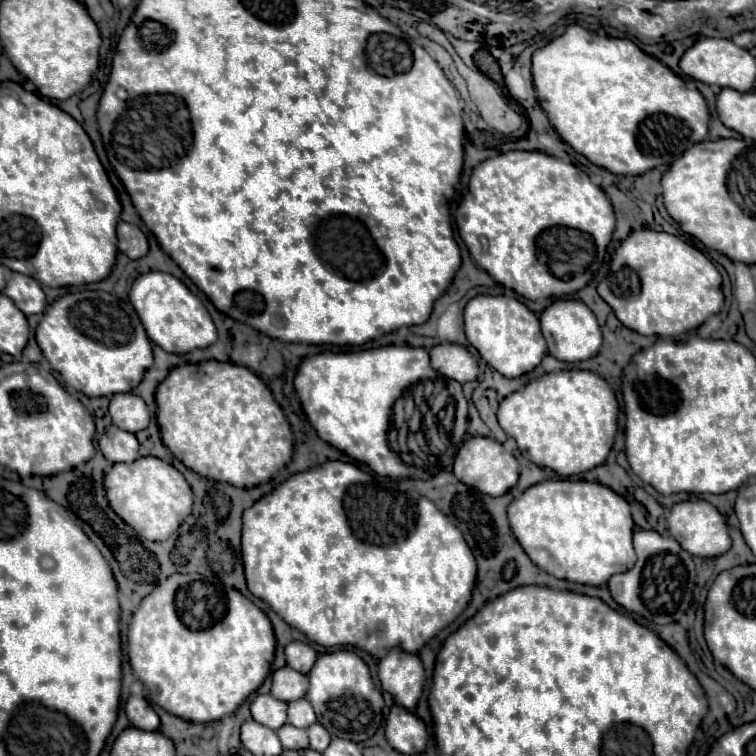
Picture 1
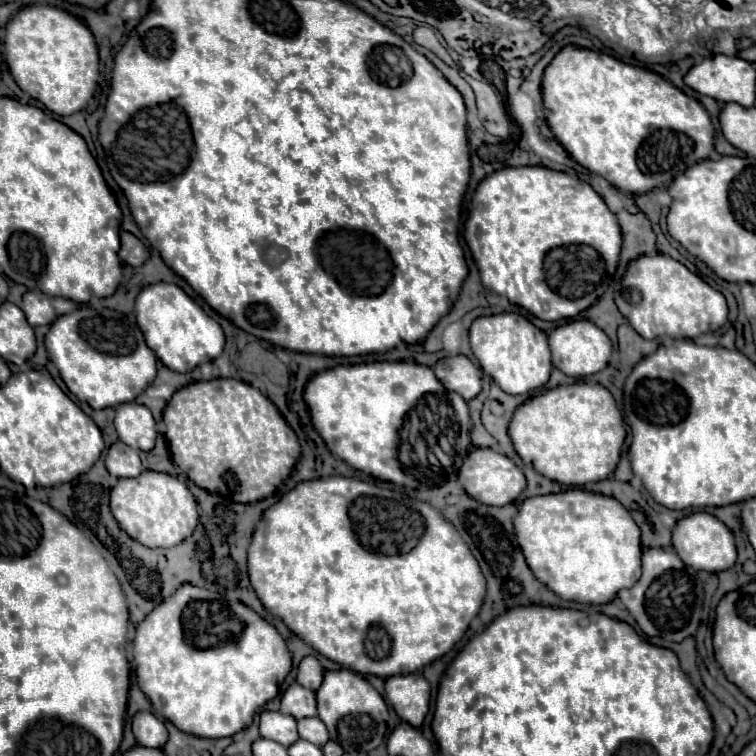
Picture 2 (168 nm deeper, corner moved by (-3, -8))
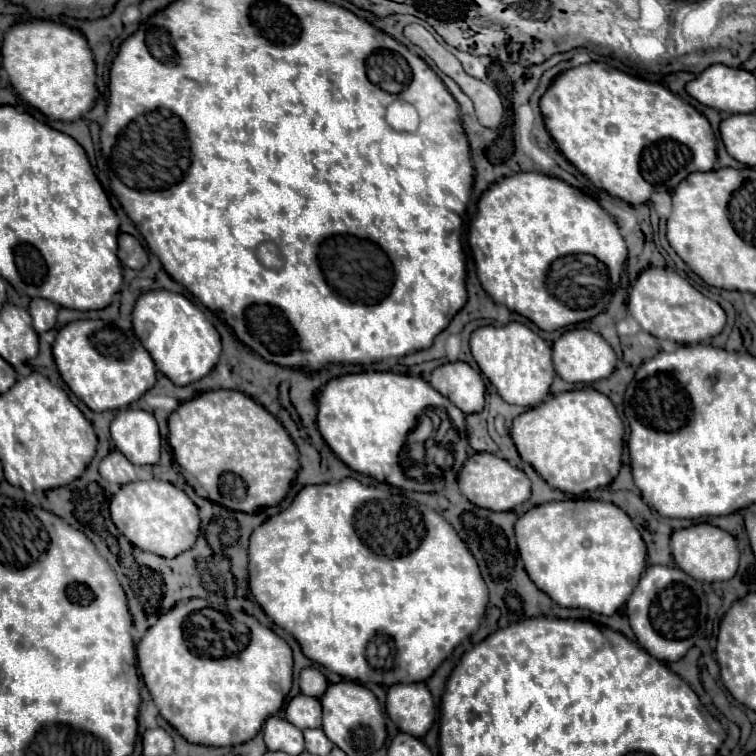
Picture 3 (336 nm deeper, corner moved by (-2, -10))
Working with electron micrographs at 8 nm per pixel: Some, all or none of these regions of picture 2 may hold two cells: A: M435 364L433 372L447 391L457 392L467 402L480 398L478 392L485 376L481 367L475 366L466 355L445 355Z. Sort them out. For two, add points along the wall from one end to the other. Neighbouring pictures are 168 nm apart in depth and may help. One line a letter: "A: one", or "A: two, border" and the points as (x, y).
A: one

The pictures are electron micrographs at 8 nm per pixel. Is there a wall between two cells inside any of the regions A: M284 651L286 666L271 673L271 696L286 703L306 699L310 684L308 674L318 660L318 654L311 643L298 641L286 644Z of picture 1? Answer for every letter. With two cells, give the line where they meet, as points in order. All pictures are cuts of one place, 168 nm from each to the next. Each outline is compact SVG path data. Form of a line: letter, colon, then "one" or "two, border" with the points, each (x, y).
A: two, border (286, 666), (289, 665), (307, 675)

